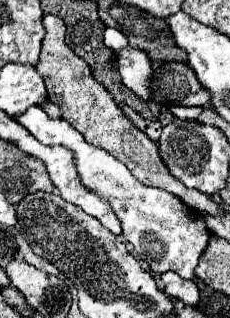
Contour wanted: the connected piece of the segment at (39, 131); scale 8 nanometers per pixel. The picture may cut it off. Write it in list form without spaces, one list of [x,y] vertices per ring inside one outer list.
[[[41,107],[27,109],[21,117],[17,117],[17,121],[43,145],[61,145],[73,153],[73,163],[77,167],[81,183],[91,193],[99,195],[103,201],[109,203],[111,211],[121,221],[125,239],[131,243],[133,251],[149,263],[153,273],[173,271],[183,279],[195,277],[193,269],[211,237],[199,211],[191,209],[165,189],[143,185],[111,153],[87,143],[85,137],[65,119],[51,119]]]

